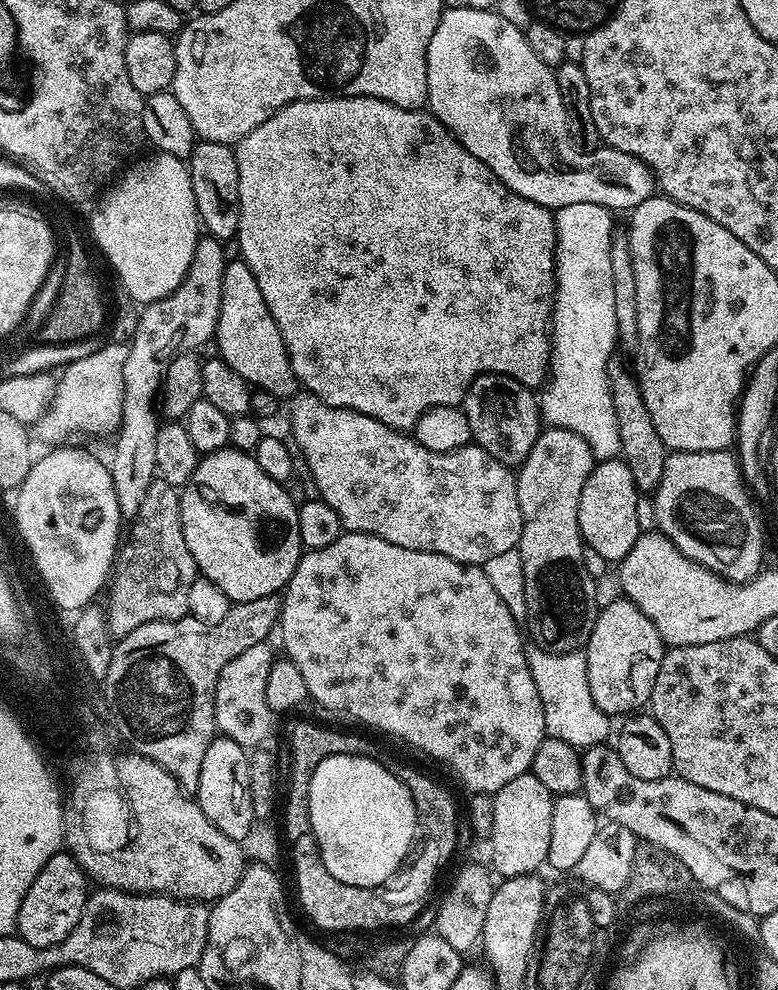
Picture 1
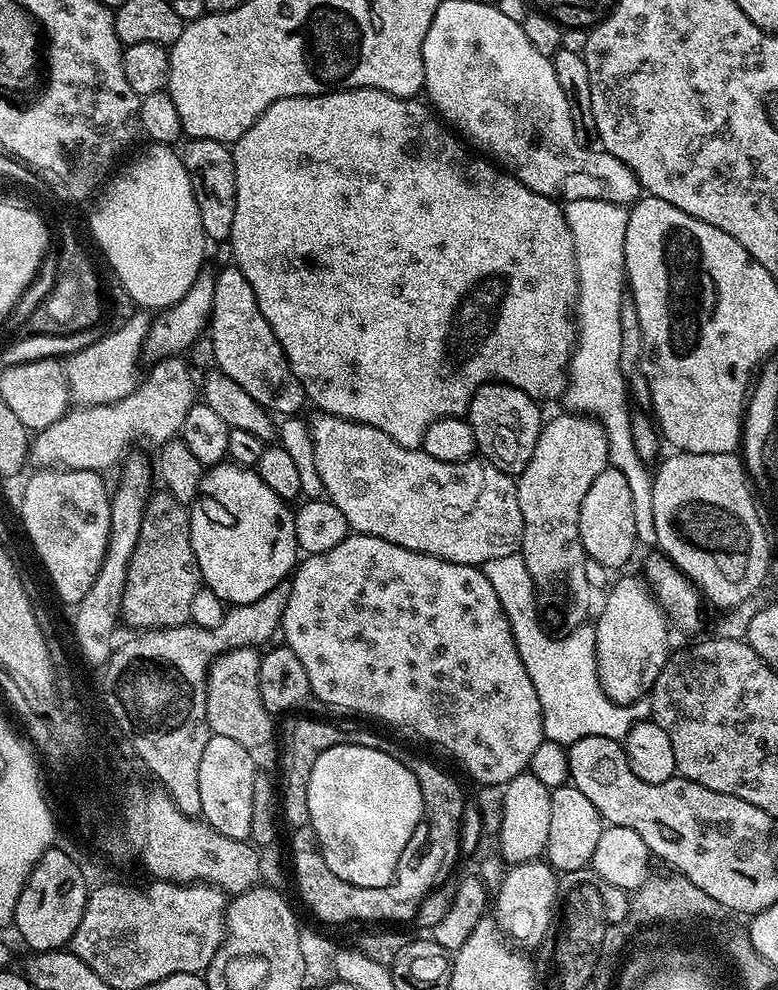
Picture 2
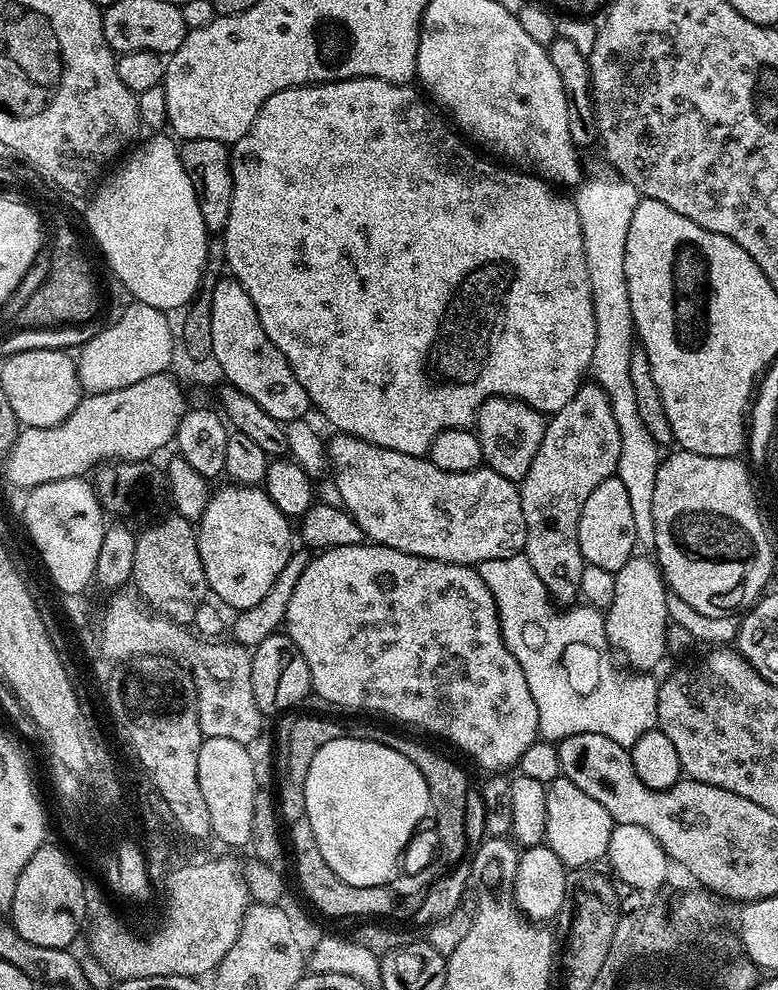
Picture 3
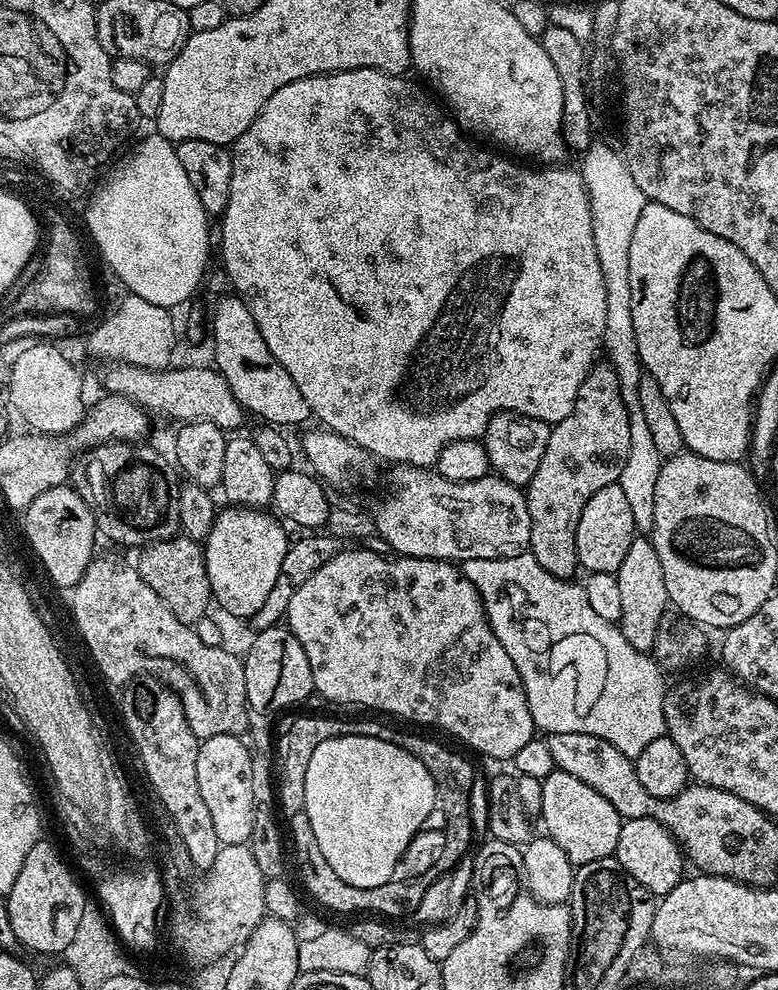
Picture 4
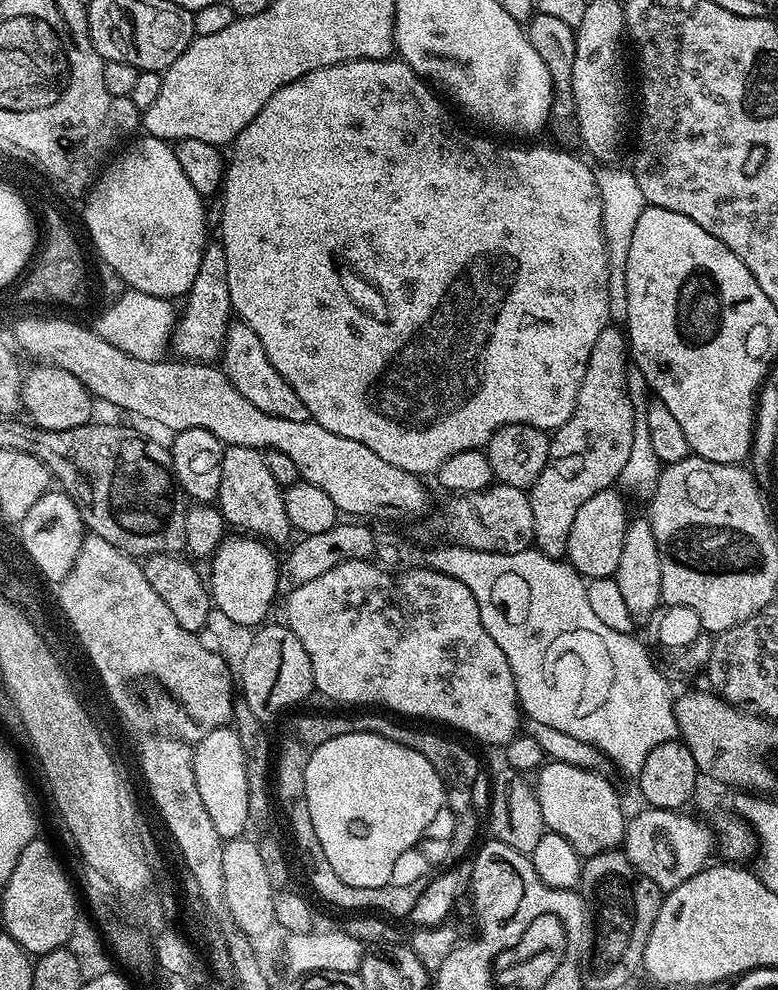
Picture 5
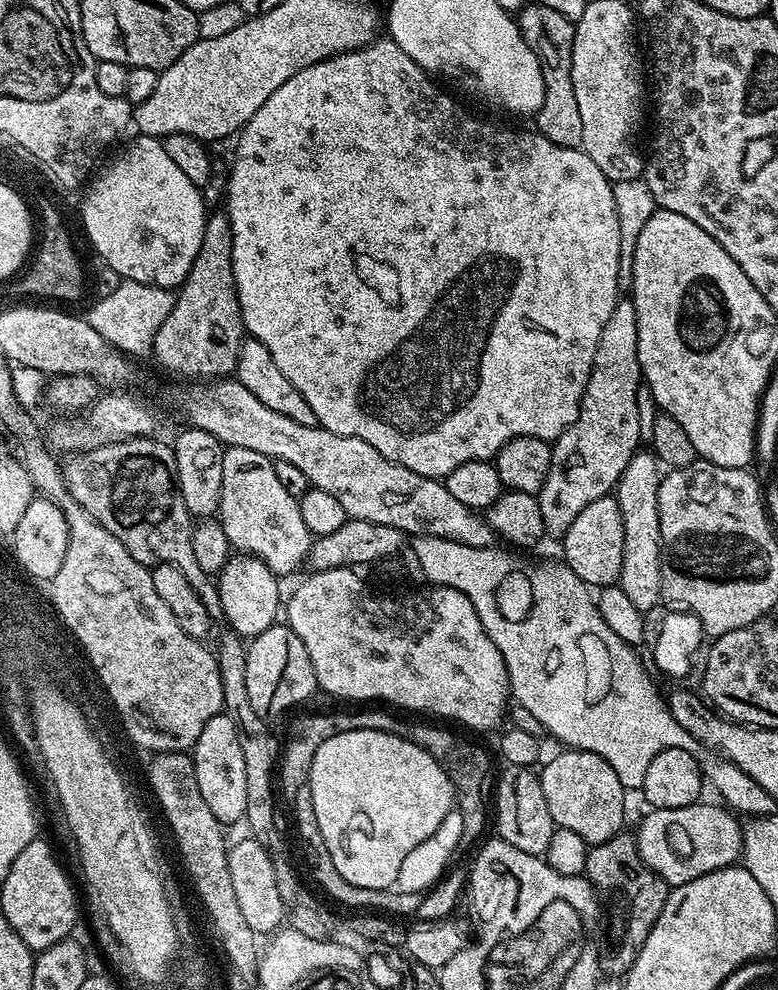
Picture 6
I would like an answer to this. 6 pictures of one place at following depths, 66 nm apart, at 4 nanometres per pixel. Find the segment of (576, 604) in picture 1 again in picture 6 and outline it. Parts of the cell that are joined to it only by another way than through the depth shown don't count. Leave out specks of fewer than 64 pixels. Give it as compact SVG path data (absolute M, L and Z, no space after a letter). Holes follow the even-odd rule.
M621 298L602 329L602 338L598 338L594 366L578 418L552 444L550 470L538 494L544 530L549 537L563 538L566 530L570 530L570 522L574 522L590 502L598 502L598 498L609 495L630 458L641 447L638 414L638 390L641 387L638 314L631 298Z

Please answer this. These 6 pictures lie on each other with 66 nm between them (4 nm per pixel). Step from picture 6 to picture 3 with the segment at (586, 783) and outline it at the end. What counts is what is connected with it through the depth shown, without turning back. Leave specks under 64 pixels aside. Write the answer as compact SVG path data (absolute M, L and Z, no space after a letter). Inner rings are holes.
M562 774L555 782L547 785L546 794L546 830L543 843L564 863L565 869L596 866L607 857L610 846L610 834L614 821L606 809L595 798L590 798L586 790L578 790Z

